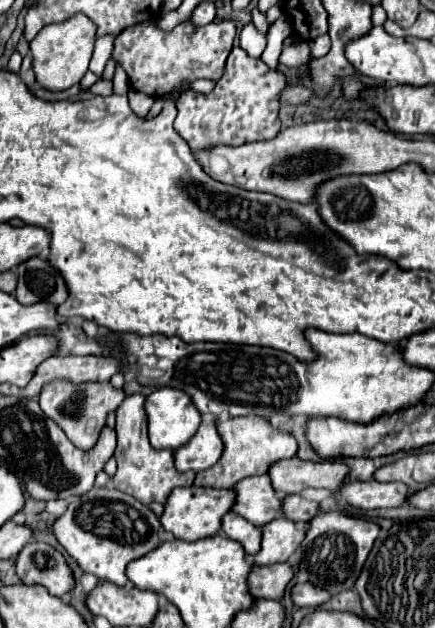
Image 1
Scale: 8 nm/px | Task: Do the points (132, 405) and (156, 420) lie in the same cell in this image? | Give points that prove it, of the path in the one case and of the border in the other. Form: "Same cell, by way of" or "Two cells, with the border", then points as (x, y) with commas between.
Two cells, with the border (146, 397), (144, 401), (144, 409), (146, 414), (146, 429), (148, 432), (150, 445), (157, 450), (171, 449), (174, 451)

